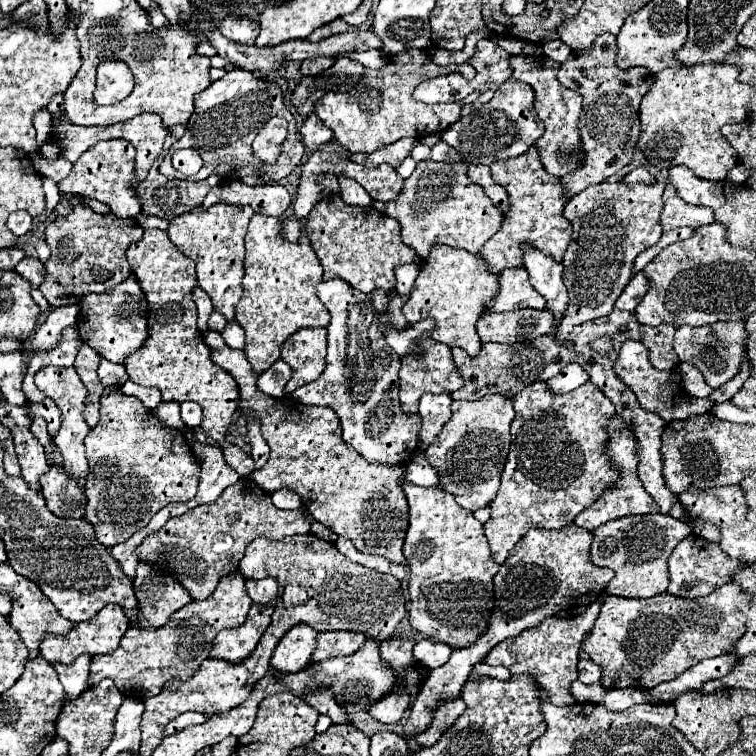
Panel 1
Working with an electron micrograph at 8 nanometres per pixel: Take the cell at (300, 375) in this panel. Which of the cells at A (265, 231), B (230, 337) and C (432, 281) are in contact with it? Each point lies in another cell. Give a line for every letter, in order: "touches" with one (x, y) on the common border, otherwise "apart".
A: touches (294, 333)
B: apart
C: apart

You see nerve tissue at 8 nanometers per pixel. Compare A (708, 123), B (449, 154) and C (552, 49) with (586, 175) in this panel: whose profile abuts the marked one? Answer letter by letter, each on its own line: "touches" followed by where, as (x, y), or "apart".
A: touches (639, 111)
B: apart
C: touches (566, 58)

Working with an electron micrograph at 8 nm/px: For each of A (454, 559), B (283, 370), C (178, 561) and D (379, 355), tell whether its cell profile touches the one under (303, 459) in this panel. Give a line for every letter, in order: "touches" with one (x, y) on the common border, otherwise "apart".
A: touches (407, 524)
B: touches (266, 393)
C: touches (258, 486)
D: touches (341, 433)

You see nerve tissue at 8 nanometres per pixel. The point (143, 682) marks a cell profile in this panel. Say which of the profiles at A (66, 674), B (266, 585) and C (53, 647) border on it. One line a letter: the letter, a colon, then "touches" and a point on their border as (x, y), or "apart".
A: touches (89, 671)
B: touches (248, 593)
C: touches (116, 648)

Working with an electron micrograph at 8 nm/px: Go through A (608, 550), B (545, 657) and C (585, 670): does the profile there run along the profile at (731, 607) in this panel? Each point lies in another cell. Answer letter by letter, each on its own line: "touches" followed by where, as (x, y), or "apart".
A: touches (635, 597)
B: touches (594, 622)
C: touches (598, 665)

